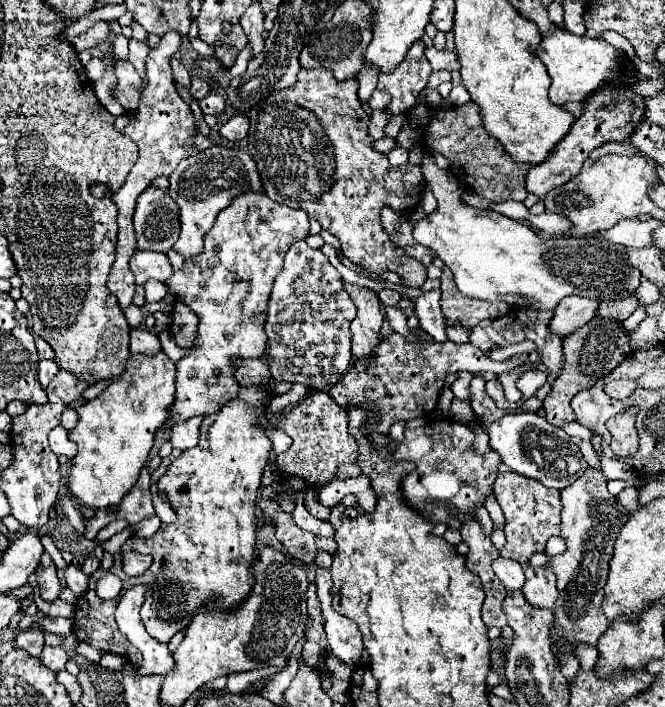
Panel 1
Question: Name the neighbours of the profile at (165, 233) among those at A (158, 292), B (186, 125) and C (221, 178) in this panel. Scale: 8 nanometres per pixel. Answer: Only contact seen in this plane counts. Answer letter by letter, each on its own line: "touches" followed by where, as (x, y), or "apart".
A: apart
B: touches (132, 217)
C: touches (178, 215)

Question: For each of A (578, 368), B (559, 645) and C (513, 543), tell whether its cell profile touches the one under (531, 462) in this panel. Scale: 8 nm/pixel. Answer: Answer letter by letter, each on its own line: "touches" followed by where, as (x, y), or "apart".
A: touches (549, 422)
B: touches (574, 479)
C: touches (536, 480)

